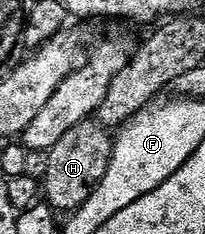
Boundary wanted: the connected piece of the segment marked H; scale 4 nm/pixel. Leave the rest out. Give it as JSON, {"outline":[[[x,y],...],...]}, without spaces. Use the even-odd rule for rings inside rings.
{"outline":[[[95,121],[79,123],[67,131],[58,145],[47,151],[49,165],[42,180],[42,195],[48,206],[57,213],[74,213],[86,205],[86,201],[90,201],[90,193],[94,193],[102,177],[106,177],[113,146],[114,139],[109,128],[101,127]]]}

